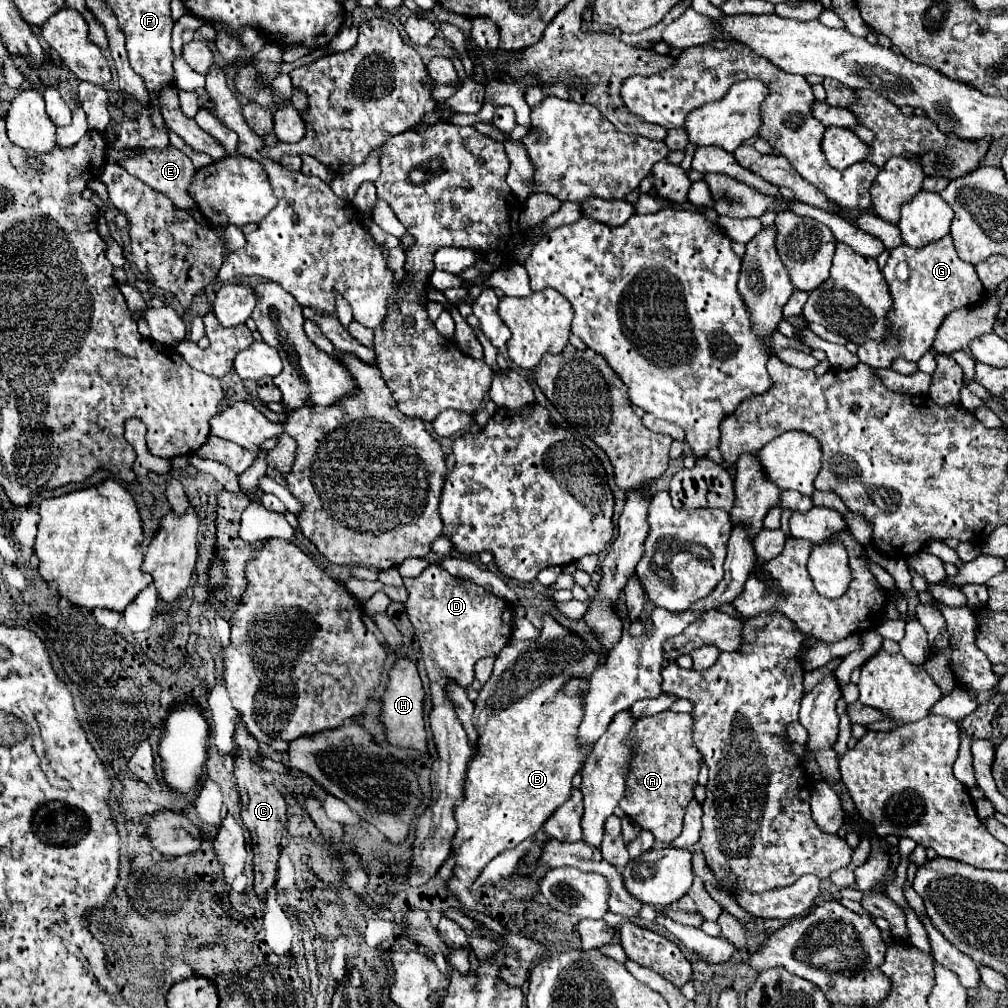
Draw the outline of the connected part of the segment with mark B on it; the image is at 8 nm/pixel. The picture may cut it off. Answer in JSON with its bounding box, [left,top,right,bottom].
[450,615,598,913]

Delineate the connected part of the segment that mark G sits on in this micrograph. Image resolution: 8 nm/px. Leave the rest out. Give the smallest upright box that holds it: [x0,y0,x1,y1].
[856,235,984,369]

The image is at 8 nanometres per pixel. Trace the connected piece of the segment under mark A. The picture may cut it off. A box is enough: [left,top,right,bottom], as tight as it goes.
[620,711,702,843]

